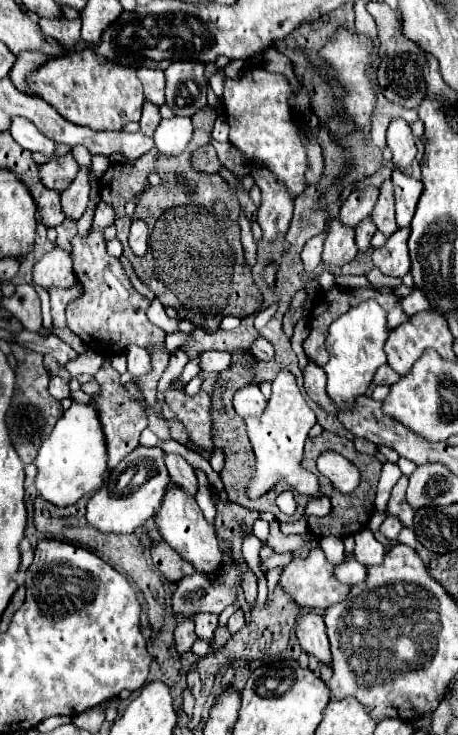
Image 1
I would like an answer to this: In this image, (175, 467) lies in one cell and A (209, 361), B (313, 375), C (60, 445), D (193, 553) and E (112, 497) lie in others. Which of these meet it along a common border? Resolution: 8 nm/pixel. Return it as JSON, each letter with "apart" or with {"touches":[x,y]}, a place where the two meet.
{"A":"apart","B":"apart","C":"apart","D":{"touches":[184,490]},"E":{"touches":[166,469]}}

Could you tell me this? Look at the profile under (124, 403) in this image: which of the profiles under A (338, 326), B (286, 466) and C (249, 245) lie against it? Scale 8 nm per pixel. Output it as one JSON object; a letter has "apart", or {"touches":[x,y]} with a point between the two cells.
{"A":"apart","B":"apart","C":"apart"}

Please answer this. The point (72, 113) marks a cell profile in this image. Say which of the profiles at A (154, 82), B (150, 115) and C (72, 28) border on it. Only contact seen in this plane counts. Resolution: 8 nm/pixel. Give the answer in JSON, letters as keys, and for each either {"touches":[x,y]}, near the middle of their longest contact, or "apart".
{"A":{"touches":[141,84]},"B":{"touches":[141,110]},"C":{"touches":[75,46]}}

